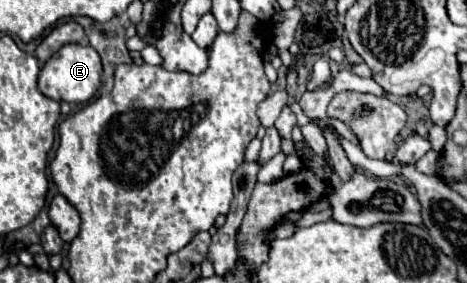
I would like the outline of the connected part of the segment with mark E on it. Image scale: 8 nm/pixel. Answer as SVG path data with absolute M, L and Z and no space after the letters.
M69 43L65 47L61 47L61 51L57 51L57 55L53 55L41 69L39 73L39 91L43 95L47 95L49 99L55 101L67 101L67 103L85 103L89 101L95 91L101 85L101 59L99 53L89 47L89 45L81 45L81 43Z

